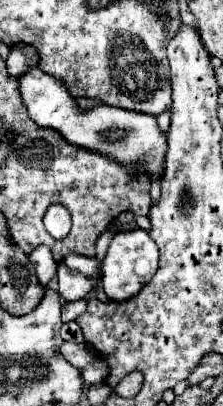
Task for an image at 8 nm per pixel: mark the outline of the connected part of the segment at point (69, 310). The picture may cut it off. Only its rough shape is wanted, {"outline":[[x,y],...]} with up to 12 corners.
{"outline":[[86,300],[66,302],[62,322],[72,322],[86,312]]}

